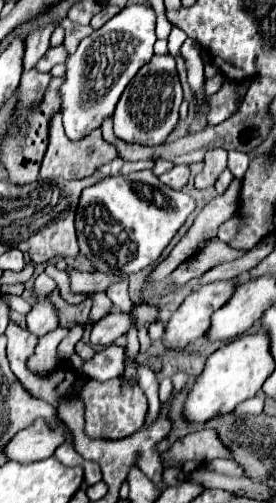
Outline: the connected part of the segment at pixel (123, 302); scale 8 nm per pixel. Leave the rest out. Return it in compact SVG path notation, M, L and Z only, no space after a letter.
M118 280L118 282L110 284L108 290L106 290L106 294L108 294L108 298L118 306L120 312L126 312L126 314L132 312L134 302L132 302L130 296L128 296L128 280Z

